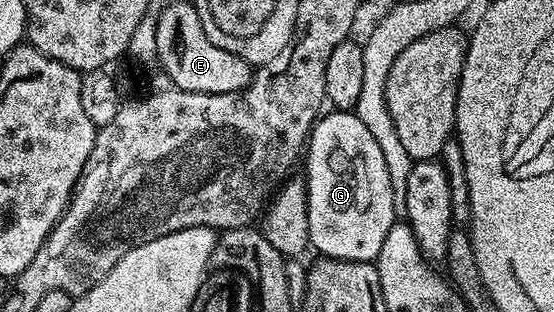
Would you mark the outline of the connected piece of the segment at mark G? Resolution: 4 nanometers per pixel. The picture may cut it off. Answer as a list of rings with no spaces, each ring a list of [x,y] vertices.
[[[328,111],[317,120],[312,127],[312,132],[308,134],[306,142],[306,157],[308,162],[304,165],[303,176],[306,178],[308,188],[308,215],[309,215],[309,235],[308,239],[311,248],[317,249],[321,258],[333,257],[339,261],[370,261],[375,262],[378,251],[382,251],[382,242],[386,239],[386,231],[395,225],[398,218],[394,215],[394,191],[390,191],[390,174],[386,172],[386,159],[382,159],[382,151],[378,148],[374,135],[370,135],[370,130],[358,119],[352,111]]]

